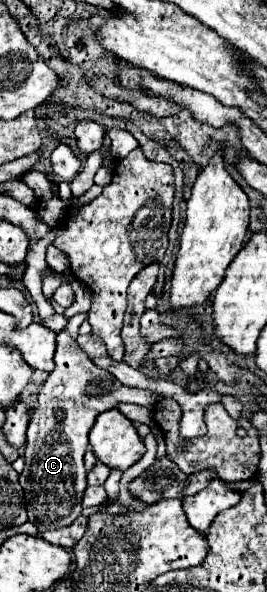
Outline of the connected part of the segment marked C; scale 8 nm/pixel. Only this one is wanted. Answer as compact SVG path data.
M58 332L54 360L56 368L44 382L38 394L38 406L32 412L24 448L26 468L20 474L28 520L38 532L70 526L82 514L82 494L86 490L84 452L96 416L104 410L116 408L118 402L136 402L152 408L160 400L154 392L118 384L118 380L110 376L110 372L98 368L66 332Z

